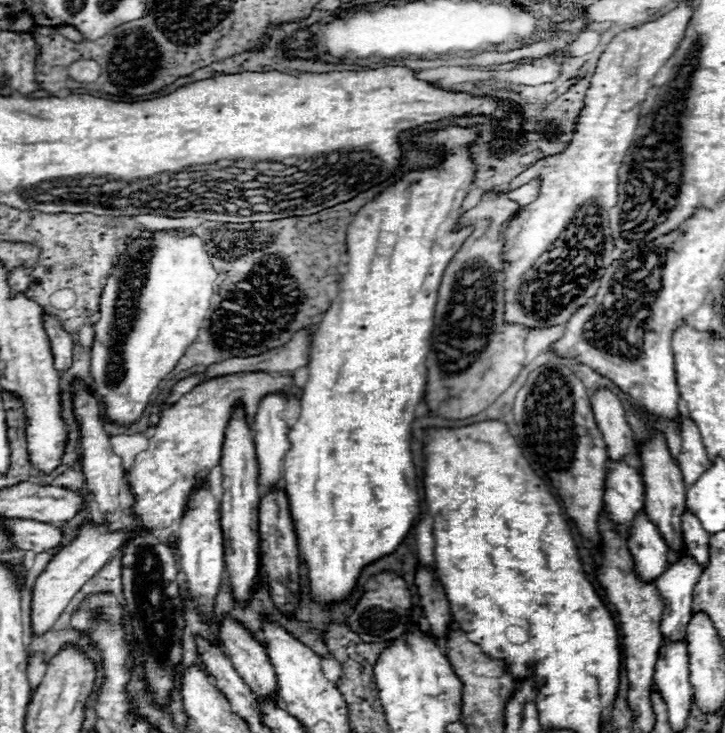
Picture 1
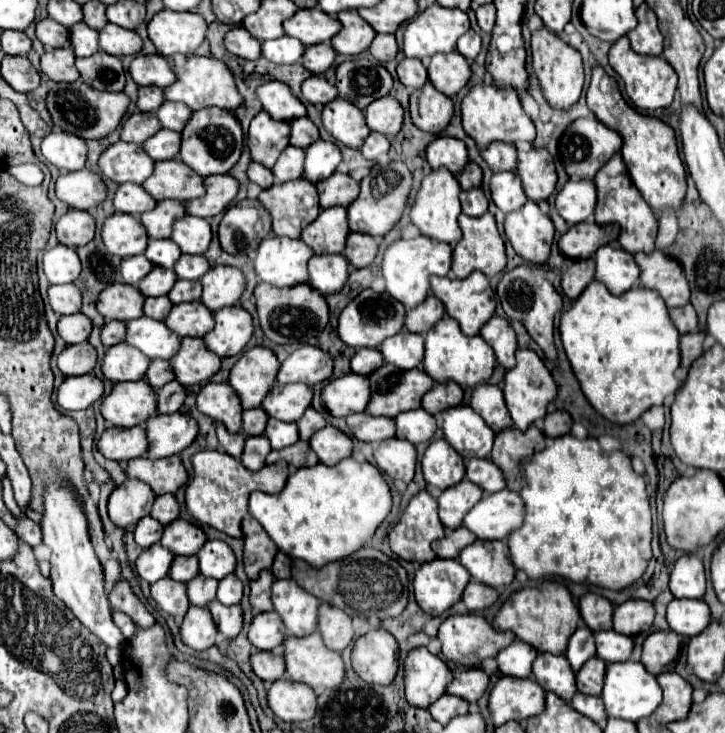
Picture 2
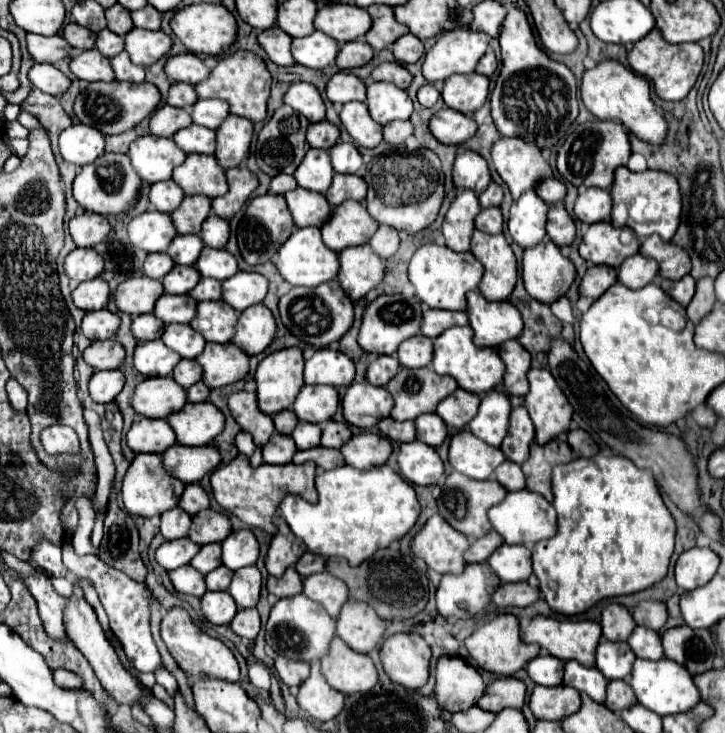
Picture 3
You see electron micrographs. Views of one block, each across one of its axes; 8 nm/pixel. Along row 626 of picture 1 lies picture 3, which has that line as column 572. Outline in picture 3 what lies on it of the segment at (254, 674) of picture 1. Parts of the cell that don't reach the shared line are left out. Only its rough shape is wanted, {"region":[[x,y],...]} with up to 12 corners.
{"region":[[562,204],[550,208],[546,232],[556,246],[574,242],[576,226]]}

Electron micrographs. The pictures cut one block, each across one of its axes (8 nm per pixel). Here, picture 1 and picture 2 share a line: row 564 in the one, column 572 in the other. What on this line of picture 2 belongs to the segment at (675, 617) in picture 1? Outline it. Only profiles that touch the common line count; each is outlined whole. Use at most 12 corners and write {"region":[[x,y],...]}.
{"region":[[538,654],[534,678],[570,702],[576,674],[564,656]]}

